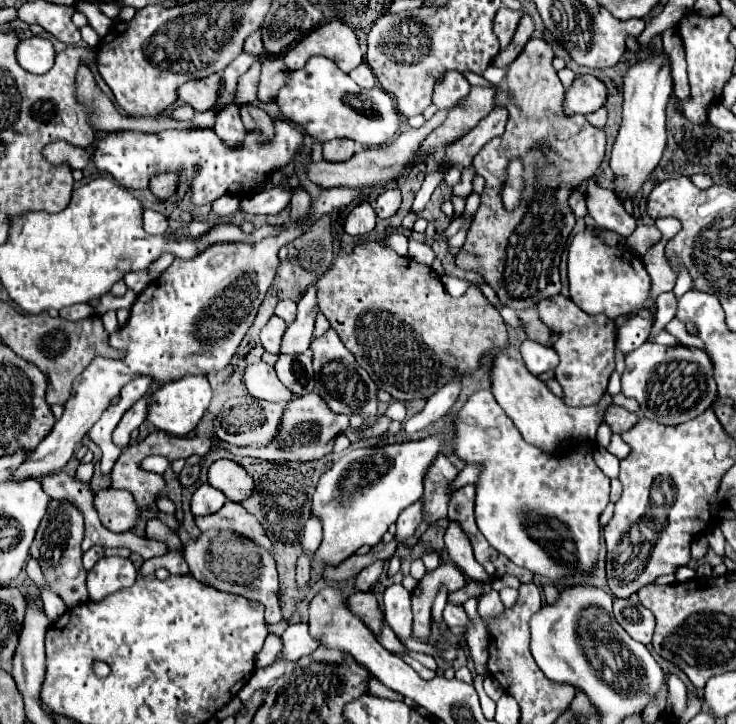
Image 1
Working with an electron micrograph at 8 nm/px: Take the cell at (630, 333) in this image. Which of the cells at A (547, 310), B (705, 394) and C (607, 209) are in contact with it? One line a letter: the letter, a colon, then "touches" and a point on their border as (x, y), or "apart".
A: touches (616, 337)
B: touches (637, 347)
C: apart

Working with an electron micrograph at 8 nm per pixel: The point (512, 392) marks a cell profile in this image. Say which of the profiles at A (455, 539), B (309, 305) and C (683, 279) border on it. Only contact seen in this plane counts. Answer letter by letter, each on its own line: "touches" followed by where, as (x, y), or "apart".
A: apart
B: apart
C: apart

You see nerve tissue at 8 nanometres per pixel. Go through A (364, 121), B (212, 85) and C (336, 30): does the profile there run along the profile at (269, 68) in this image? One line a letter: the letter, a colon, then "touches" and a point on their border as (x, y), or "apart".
A: touches (282, 86)
B: apart
C: touches (285, 63)

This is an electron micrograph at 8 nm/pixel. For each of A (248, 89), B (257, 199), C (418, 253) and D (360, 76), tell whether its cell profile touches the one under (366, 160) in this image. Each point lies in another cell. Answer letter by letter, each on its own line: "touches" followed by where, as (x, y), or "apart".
A: apart
B: apart
C: apart
D: apart

